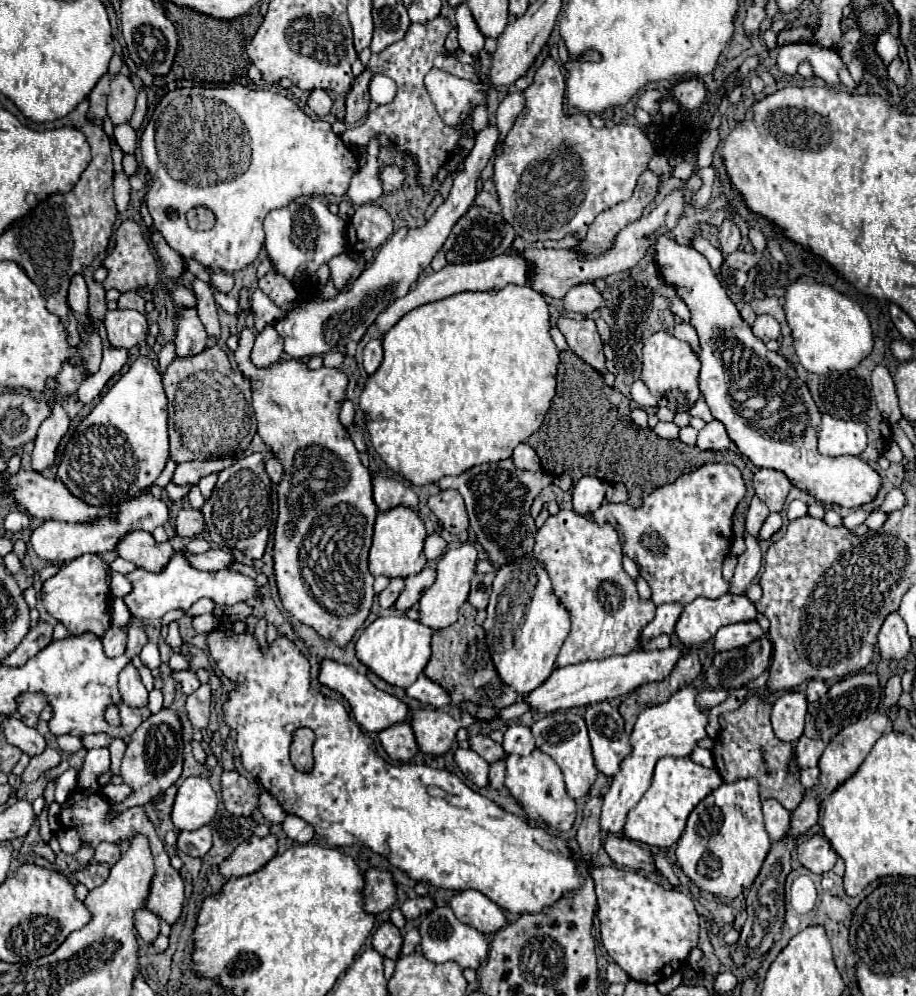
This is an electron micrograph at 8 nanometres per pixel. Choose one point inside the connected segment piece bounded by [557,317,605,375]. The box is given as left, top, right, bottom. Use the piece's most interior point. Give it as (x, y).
(581, 334)

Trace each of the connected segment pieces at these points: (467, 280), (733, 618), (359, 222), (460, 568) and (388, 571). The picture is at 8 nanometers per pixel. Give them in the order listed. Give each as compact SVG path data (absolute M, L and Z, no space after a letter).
M499 255L493 259L485 259L485 261L477 261L477 263L449 263L445 265L441 271L431 271L427 273L423 279L419 279L419 283L415 285L415 289L411 287L409 293L397 301L393 301L391 305L387 305L387 309L383 309L377 319L375 319L375 327L379 333L389 331L403 315L407 315L411 309L421 307L425 303L433 303L445 297L451 297L455 293L461 291L497 291L509 283L515 285L525 285L525 271L527 271L527 263L525 259L521 259L519 255Z
M727 593L715 601L711 599L695 599L693 603L685 605L683 613L681 613L681 619L677 621L677 627L675 627L675 633L679 637L679 641L685 645L685 647L691 647L691 645L701 645L701 643L707 643L721 627L725 625L731 625L731 623L745 623L745 621L757 621L759 619L759 611L755 607L755 603L751 603L745 595L733 595L733 593Z
M361 205L355 209L351 217L351 225L347 227L347 243L355 239L353 251L361 253L365 249L379 249L393 235L393 219L391 215L375 205Z
M473 539L465 541L459 549L445 551L441 559L437 561L437 577L435 583L425 589L425 593L419 599L419 611L421 611L421 623L431 625L435 631L449 627L449 623L457 621L457 609L467 601L471 579L477 571L477 543Z
M397 505L389 511L383 511L377 515L375 521L375 533L373 533L373 545L369 551L369 571L377 575L385 575L389 579L393 577L411 577L425 569L427 557L423 553L423 543L427 539L427 529L421 519L421 515L407 505Z

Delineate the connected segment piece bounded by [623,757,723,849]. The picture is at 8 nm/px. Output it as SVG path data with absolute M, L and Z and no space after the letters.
M689 757L659 759L657 767L655 767L653 783L647 789L647 793L641 797L637 807L629 811L623 833L629 839L641 841L649 847L659 847L659 849L671 847L681 837L681 833L685 829L685 821L687 821L689 813L693 811L693 807L721 783L723 783L723 779L719 777L717 769L701 767L701 765L693 763Z

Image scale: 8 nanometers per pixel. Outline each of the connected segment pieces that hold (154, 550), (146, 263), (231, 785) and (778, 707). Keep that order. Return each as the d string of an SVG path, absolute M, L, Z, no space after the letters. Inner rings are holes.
M135 531L133 535L127 535L125 539L121 539L115 551L119 553L119 557L133 561L137 567L151 573L159 573L175 555L169 543L155 543L151 533L145 531Z
M125 219L119 225L119 229L115 231L115 247L103 259L101 265L107 269L107 279L103 281L103 287L107 291L109 289L117 289L117 291L125 293L125 291L135 291L135 289L147 289L147 291L153 293L155 287L161 283L157 261L155 261L153 253L149 251L149 245L145 241L141 225L135 223L133 219Z
M223 769L221 785L223 805L227 811L237 815L253 815L253 811L259 807L259 795L263 793L263 787L257 779L247 779L237 771Z
M799 691L783 693L773 703L773 711L771 711L775 737L787 743L797 743L805 729L805 717L807 717L805 693Z

